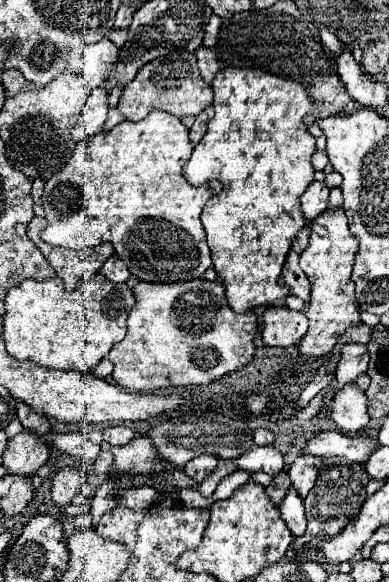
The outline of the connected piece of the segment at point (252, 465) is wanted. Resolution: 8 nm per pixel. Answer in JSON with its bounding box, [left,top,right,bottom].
[236,445,284,475]

